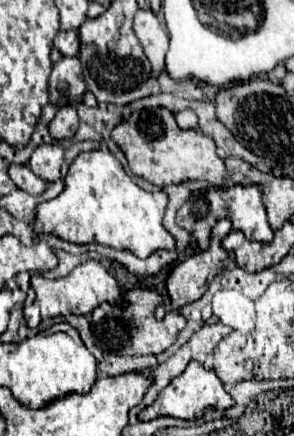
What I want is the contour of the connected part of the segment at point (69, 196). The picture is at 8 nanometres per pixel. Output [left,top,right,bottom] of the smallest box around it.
[33,150,175,258]

